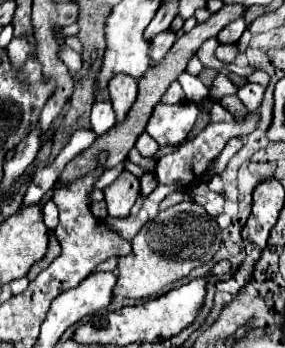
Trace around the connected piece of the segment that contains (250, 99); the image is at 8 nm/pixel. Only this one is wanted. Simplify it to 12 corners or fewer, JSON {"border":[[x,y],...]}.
{"border":[[258,83],[238,87],[238,99],[256,111],[264,97]]}

